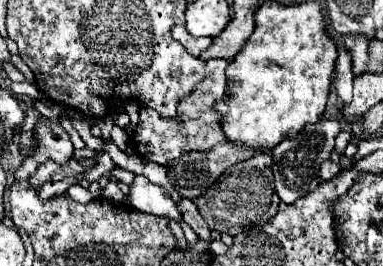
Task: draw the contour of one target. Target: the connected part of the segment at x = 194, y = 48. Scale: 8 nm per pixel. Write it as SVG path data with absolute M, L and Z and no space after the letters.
M175 25L175 27L171 29L171 35L173 35L193 57L199 57L201 51L205 51L205 49L213 43L211 37L193 37L193 35L187 33L185 27L179 27L179 25Z

